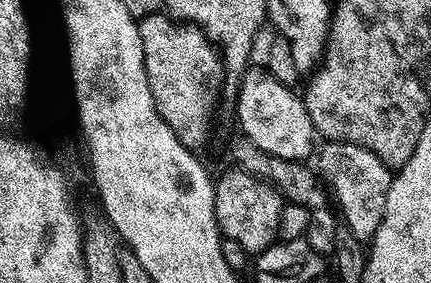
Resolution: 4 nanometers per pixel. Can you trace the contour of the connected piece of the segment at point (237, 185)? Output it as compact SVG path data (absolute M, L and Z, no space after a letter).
M241 170L217 177L214 186L214 213L218 230L225 239L240 242L247 254L257 254L278 240L278 222L283 199L278 191Z

